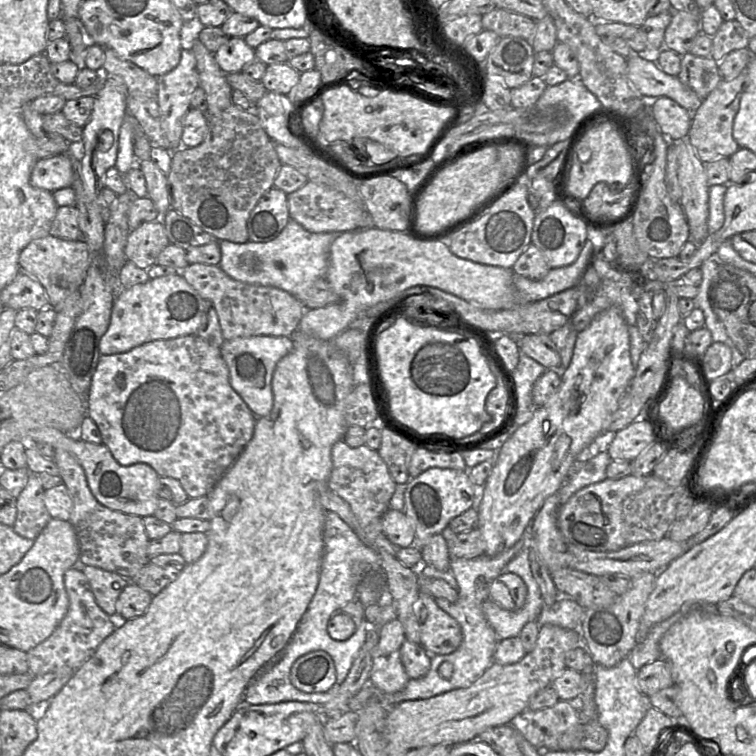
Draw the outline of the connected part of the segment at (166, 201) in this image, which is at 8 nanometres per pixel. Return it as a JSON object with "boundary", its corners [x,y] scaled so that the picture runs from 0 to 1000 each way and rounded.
{"boundary":[[[197,212],[181,213],[188,226],[194,247],[194,261],[198,262],[216,286],[226,276],[226,257],[221,231],[214,229],[206,217]]]}

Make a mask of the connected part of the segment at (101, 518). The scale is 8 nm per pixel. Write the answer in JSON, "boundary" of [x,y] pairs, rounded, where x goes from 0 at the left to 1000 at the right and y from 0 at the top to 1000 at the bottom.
{"boundary":[[[71,595],[70,608],[97,663],[97,675],[91,689],[102,706],[106,722],[104,739],[112,747],[153,757],[167,767],[175,767],[198,743],[198,737],[194,733],[197,712],[188,685],[181,681],[147,675],[132,667],[123,656],[111,620],[102,607],[86,595]]]}

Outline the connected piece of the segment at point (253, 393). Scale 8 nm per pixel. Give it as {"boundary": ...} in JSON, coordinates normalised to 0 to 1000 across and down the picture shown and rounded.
{"boundary":[[[336,444],[298,450],[292,470],[303,489],[306,512],[339,552],[353,550],[361,538],[360,497],[368,478],[388,460],[384,446]]]}

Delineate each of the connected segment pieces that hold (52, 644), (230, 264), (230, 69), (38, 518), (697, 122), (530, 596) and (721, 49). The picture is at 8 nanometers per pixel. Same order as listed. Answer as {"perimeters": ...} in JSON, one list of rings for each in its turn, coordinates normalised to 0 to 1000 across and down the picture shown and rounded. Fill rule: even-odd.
{"perimeters":[[[[98,750],[90,753],[85,759],[85,774],[91,792],[86,816],[61,847],[36,862],[38,889],[45,896],[83,884],[101,888],[153,832],[144,813],[128,800],[116,766],[108,755]]],[[[382,290],[370,310],[356,320],[308,321],[291,317],[290,353],[307,369],[335,377],[358,378],[394,390],[421,368],[430,368],[435,354],[435,332],[450,308],[413,308]]],[[[304,49],[300,57],[283,70],[291,91],[302,98],[319,95],[320,91],[339,78],[339,71],[319,49]]],[[[41,627],[22,664],[22,684],[19,702],[34,713],[46,714],[69,687],[60,667],[58,649],[52,631]]],[[[987,93],[967,107],[955,106],[915,149],[910,184],[922,206],[934,217],[955,209],[964,209],[979,196],[970,183],[971,156],[979,142],[981,124],[987,119]]],[[[701,702],[692,709],[679,724],[656,734],[635,734],[623,739],[598,738],[593,754],[578,754],[573,749],[558,746],[553,751],[553,759],[586,766],[606,782],[607,791],[603,796],[595,796],[587,791],[575,791],[578,800],[598,815],[608,827],[612,847],[604,860],[589,866],[570,866],[569,885],[565,892],[553,898],[542,898],[537,907],[521,917],[509,917],[493,906],[481,907],[460,930],[460,938],[467,942],[476,940],[489,927],[499,927],[504,933],[519,935],[537,926],[566,925],[589,915],[616,910],[632,899],[642,886],[652,876],[652,866],[660,847],[685,843],[690,831],[710,817],[720,803],[720,795],[714,778],[704,759],[700,743]],[[680,758],[690,765],[697,775],[697,790],[692,803],[680,807],[669,807],[647,790],[649,771],[661,759]],[[586,877],[598,881],[598,893],[586,896],[581,886]]],[[[974,26],[956,28],[942,49],[942,77],[952,82],[967,67],[989,63],[991,50]]]]}

